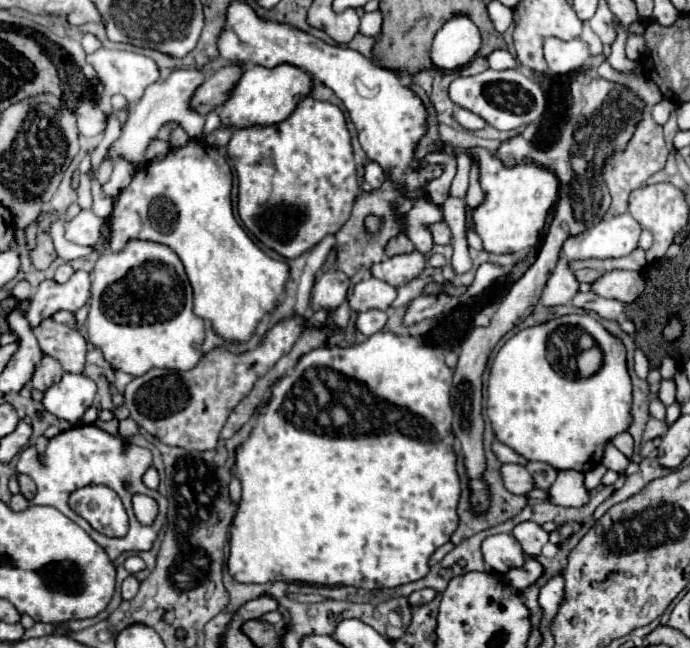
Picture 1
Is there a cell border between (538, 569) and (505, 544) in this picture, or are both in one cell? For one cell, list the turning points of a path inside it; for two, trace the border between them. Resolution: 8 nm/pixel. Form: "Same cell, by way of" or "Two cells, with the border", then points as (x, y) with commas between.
Two cells, with the border (502, 575), (508, 572), (508, 570), (512, 570), (512, 568), (521, 568), (521, 565), (525, 564), (527, 557)

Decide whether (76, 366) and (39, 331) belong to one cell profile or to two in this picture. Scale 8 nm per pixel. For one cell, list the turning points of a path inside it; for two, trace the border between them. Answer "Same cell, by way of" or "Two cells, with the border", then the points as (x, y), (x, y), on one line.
Same cell, by way of (60, 338)

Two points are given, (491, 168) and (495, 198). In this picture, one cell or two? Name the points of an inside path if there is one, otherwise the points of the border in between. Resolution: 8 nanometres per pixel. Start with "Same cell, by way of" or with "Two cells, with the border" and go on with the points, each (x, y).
Same cell, by way of (484, 176)

